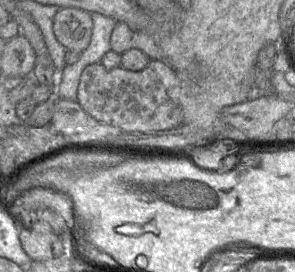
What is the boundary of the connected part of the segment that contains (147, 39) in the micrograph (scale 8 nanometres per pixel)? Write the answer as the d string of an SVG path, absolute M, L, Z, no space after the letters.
M116 22L110 38L111 50L123 54L129 49L144 52L151 60L163 60L159 45L148 35L132 31L125 23Z

